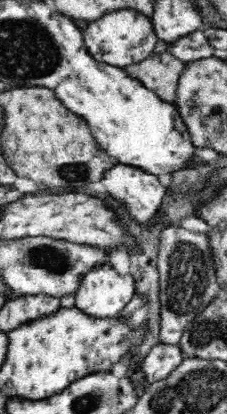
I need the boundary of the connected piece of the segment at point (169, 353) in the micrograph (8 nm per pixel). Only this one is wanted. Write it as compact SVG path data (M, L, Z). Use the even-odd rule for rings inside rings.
M159 342L154 345L141 366L149 382L165 379L172 371L185 361L183 350L179 344Z

